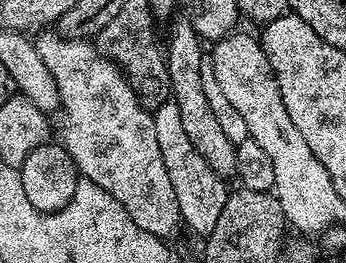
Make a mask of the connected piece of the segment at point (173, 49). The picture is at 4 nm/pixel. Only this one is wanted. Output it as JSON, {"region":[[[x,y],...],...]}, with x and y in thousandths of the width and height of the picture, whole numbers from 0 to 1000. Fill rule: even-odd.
{"region":[[[512,68],[486,91],[488,179],[483,163],[474,183],[483,278],[494,293],[494,388],[517,399],[529,490],[552,532],[552,551],[575,567],[575,597],[587,597],[587,612],[598,612],[598,627],[610,627],[627,665],[671,669],[679,654],[685,548],[656,536],[645,487],[621,449],[621,426],[610,418],[610,395],[598,388],[598,354],[587,354],[587,232],[598,221],[595,198],[581,198],[587,156],[564,125],[564,110],[552,110],[543,72]]]}

